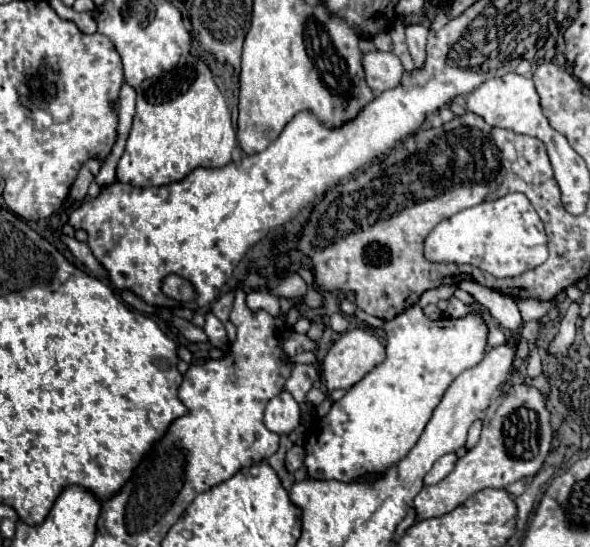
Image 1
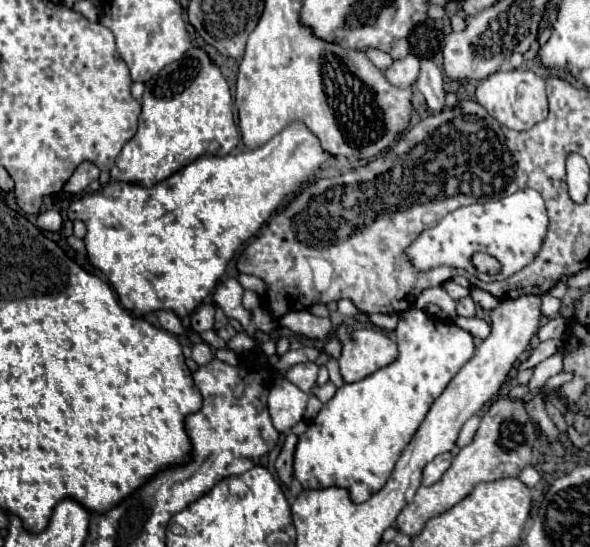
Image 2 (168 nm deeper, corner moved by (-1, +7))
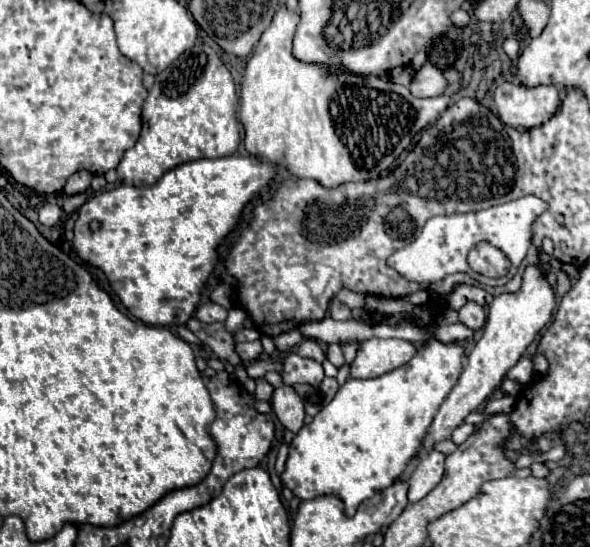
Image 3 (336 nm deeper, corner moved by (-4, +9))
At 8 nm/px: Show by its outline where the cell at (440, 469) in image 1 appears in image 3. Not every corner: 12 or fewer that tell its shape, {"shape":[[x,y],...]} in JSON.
{"shape":[[427,452],[409,476],[409,500],[421,500],[443,478],[445,454]]}

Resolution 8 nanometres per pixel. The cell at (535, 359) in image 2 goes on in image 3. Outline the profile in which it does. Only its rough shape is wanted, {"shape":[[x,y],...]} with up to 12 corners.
{"shape":[[523,356],[507,378],[525,384],[533,378],[533,358]]}

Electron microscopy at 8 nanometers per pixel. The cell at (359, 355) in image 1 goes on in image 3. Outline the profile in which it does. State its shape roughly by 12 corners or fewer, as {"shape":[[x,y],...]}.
{"shape":[[407,340],[359,344],[351,378],[377,378],[411,360]]}

